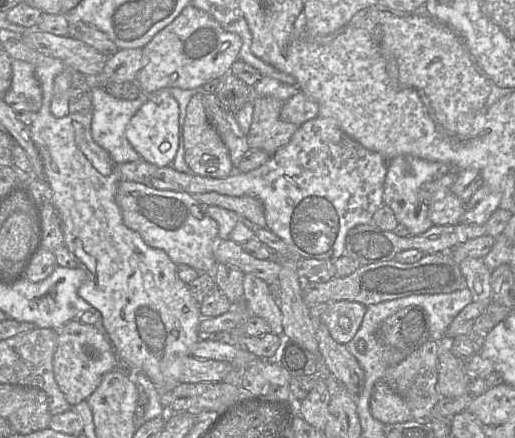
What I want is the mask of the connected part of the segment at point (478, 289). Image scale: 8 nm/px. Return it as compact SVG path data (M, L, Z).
M468 257L459 263L473 301L491 299L491 272L482 259Z

